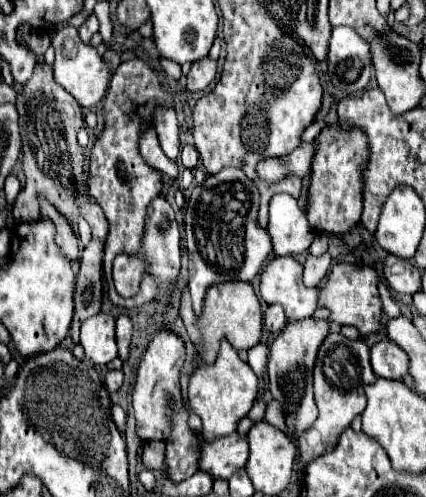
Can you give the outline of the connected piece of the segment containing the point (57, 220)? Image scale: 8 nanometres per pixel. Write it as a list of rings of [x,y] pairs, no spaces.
[[[39,194],[39,204],[41,204],[41,218],[49,218],[57,232],[55,232],[55,242],[57,246],[65,252],[65,256],[69,256],[71,264],[75,264],[77,256],[79,256],[79,240],[77,240],[77,234],[73,230],[73,226],[69,224],[69,220],[49,202],[45,200],[41,194]]]

